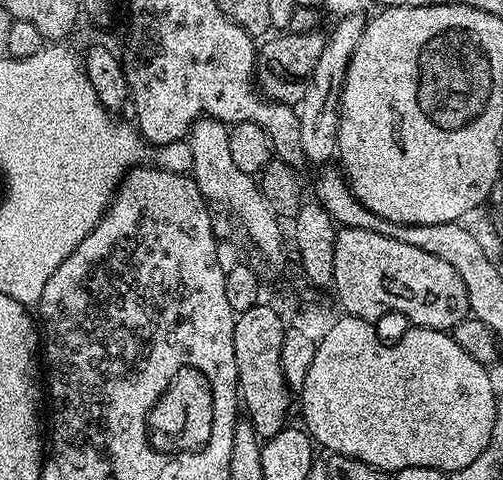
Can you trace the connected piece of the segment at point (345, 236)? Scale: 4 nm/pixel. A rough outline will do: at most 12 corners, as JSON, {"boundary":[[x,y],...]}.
{"boundary":[[364,229],[336,234],[332,285],[360,290],[413,326],[469,316],[457,272]]}

